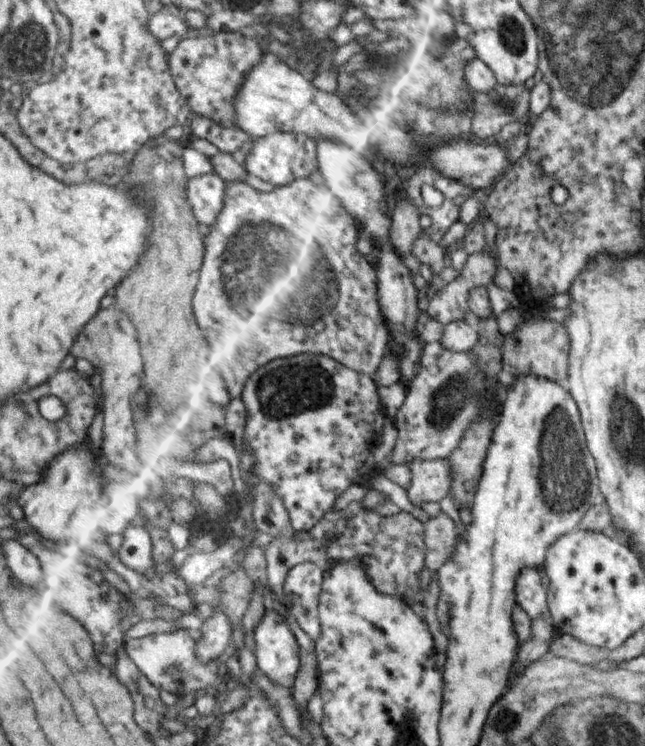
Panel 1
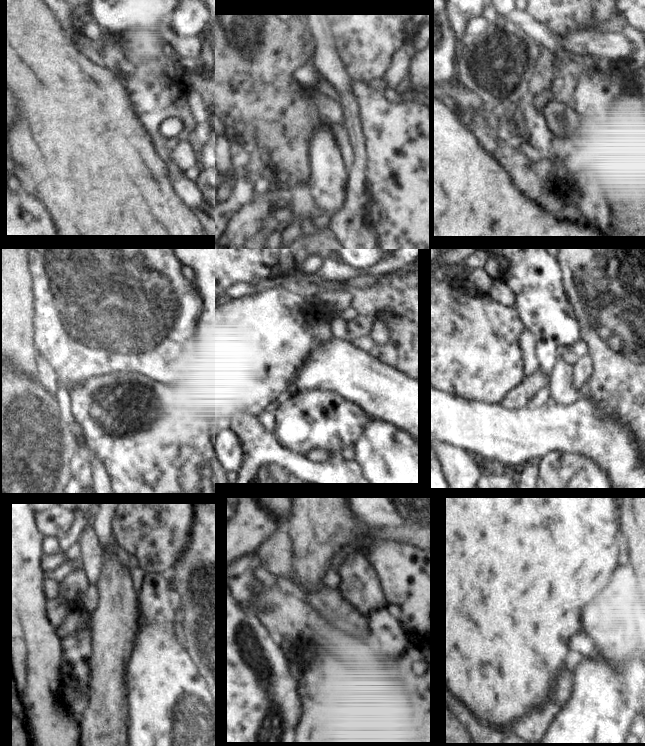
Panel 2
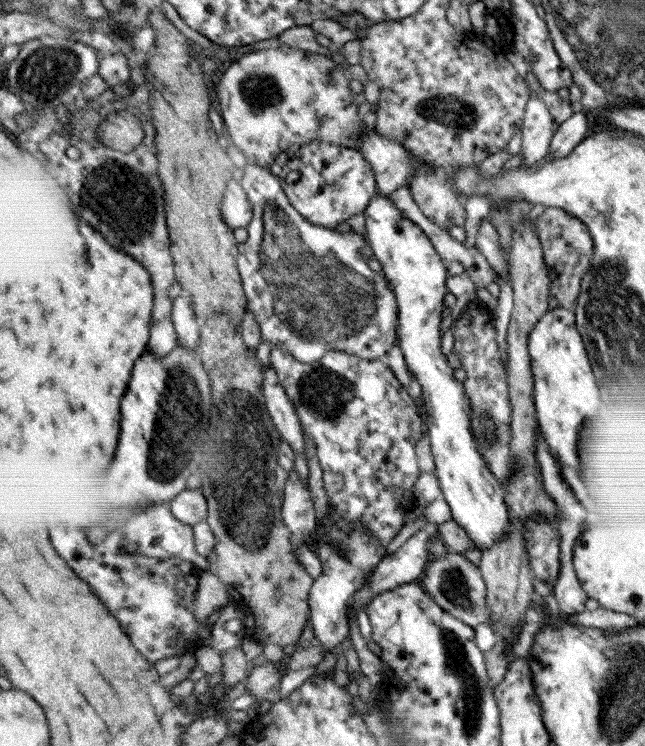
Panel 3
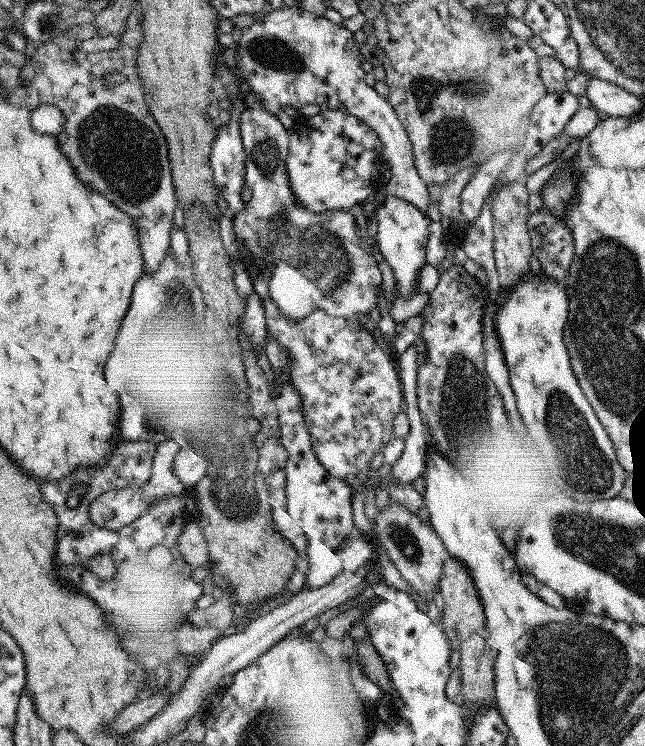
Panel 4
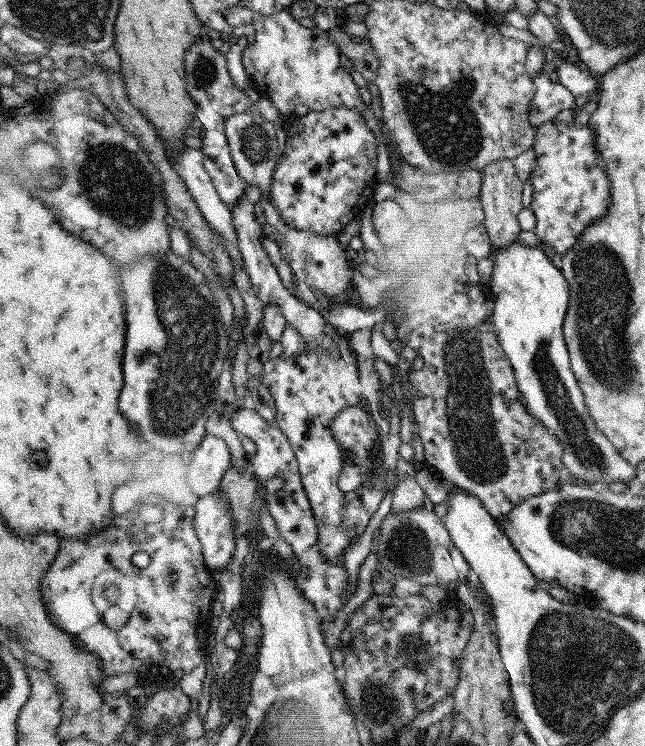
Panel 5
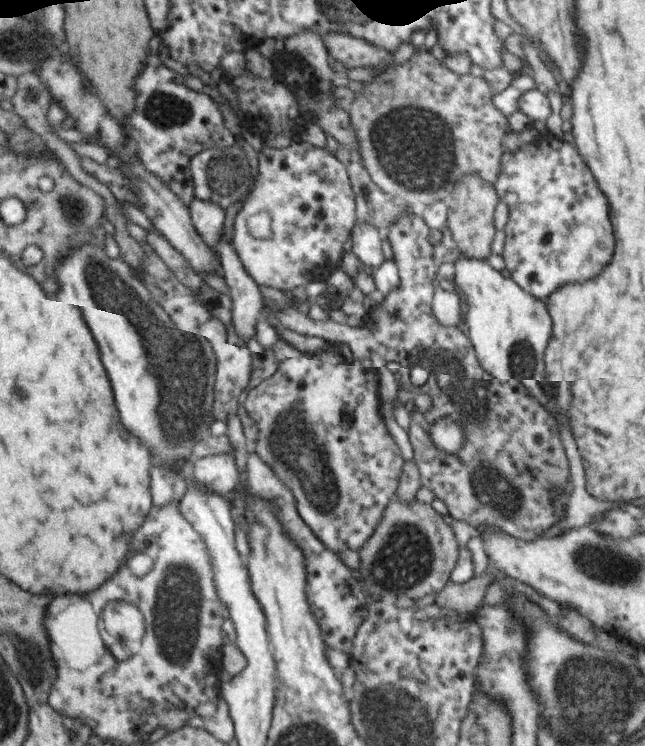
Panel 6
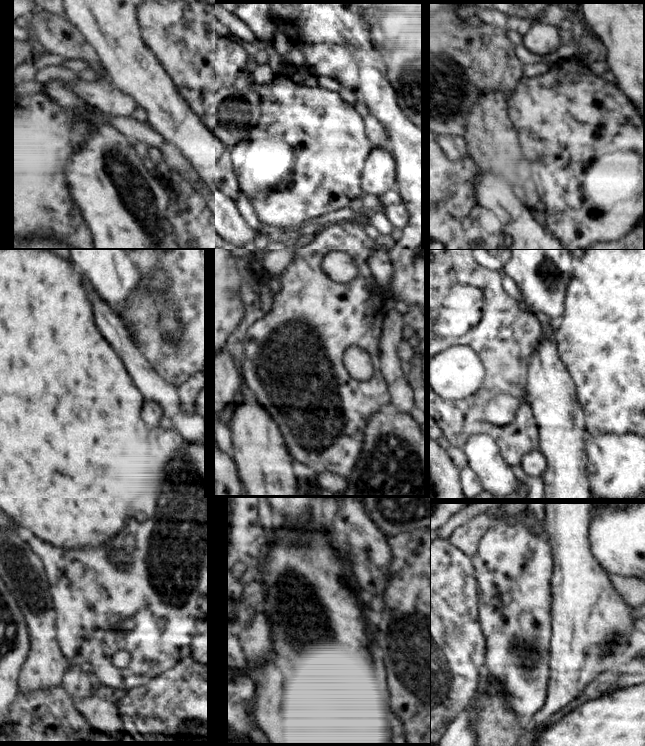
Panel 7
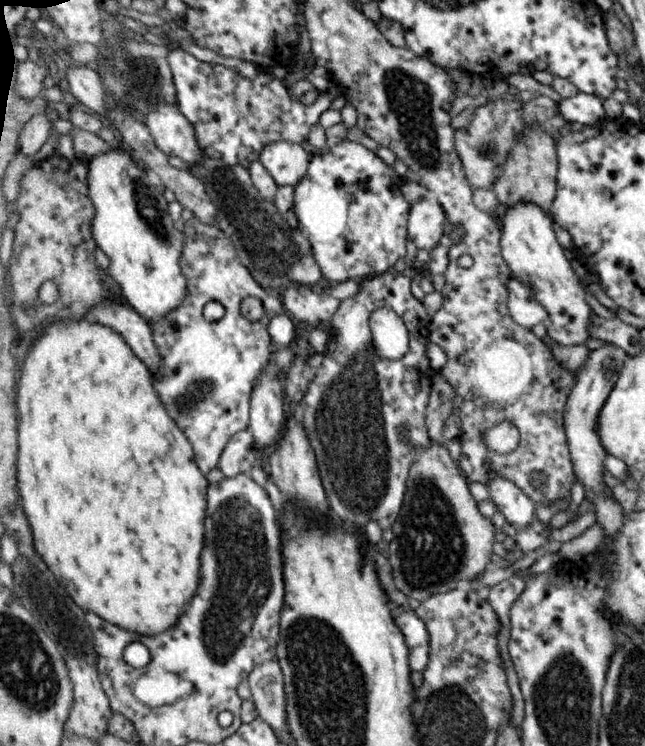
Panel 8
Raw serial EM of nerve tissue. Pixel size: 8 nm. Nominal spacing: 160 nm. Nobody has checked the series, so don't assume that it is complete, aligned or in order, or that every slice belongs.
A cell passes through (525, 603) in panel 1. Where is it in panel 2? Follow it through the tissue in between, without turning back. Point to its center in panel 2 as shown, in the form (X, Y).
(358, 582)

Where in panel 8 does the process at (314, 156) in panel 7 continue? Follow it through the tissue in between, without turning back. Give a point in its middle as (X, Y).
(353, 208)

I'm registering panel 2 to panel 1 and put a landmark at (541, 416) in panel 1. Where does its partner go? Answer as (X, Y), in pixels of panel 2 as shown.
(170, 698)

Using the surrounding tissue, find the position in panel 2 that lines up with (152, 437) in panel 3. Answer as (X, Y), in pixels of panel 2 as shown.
(607, 688)

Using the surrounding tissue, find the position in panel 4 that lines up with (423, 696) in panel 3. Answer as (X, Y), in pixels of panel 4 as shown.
(389, 681)

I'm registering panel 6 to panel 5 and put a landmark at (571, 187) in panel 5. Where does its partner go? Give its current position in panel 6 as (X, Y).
(541, 218)

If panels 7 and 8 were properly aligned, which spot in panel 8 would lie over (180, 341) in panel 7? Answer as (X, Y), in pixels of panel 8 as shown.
(232, 402)

